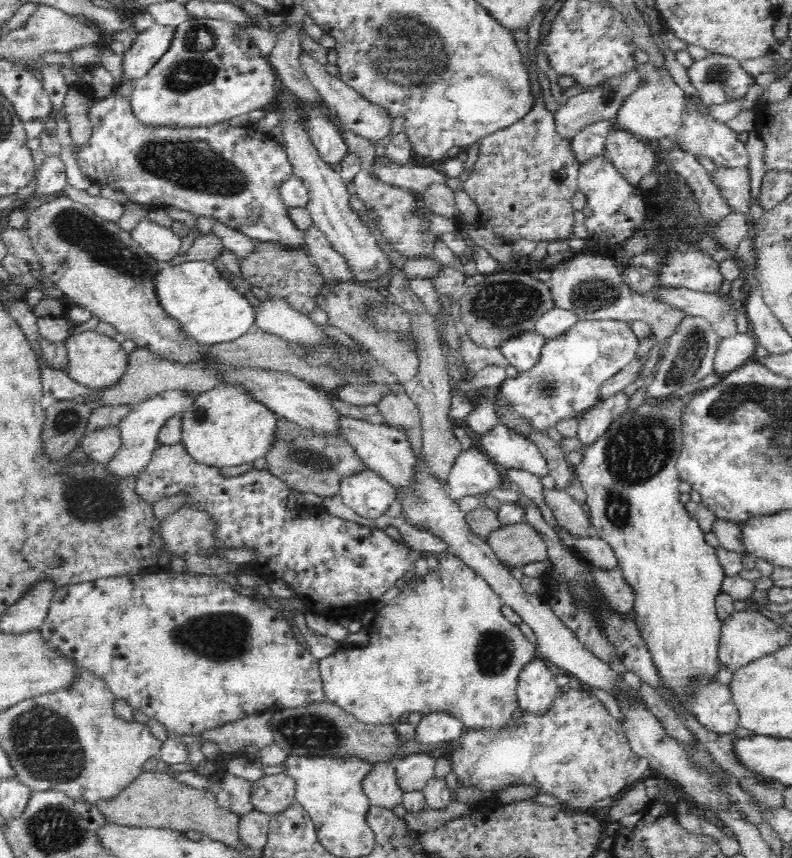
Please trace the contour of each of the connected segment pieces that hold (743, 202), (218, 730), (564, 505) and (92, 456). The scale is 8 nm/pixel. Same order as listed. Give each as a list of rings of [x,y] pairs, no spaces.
[[[716,166],[709,174],[712,183],[728,203],[730,212],[748,214],[752,206],[751,174],[746,168]]]
[[[254,713],[242,720],[208,729],[200,734],[200,738],[213,741],[220,752],[230,754],[238,751],[241,746],[254,744],[264,748],[274,743],[274,734],[269,722],[273,713]]]
[[[554,488],[544,489],[543,495],[560,528],[564,528],[573,538],[590,538],[590,528],[593,528],[591,518],[569,493]]]
[[[108,426],[88,432],[81,440],[81,451],[92,461],[100,464],[111,462],[122,444],[119,426]]]

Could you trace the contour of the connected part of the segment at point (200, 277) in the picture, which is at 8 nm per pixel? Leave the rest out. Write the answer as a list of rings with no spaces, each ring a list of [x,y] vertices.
[[[201,260],[169,265],[156,275],[155,285],[160,304],[164,307],[164,310],[181,324],[184,332],[192,340],[200,344],[209,346],[230,342],[255,329],[257,311],[254,305],[248,302],[248,298],[244,298],[241,284],[227,276],[215,262]]]

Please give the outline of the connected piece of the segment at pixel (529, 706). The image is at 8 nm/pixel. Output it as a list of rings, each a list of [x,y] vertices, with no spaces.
[[[536,658],[526,665],[516,688],[518,708],[536,716],[546,714],[560,688],[555,678],[542,659]]]

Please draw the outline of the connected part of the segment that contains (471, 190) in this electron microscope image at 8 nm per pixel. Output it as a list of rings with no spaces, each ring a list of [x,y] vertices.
[[[542,92],[533,109],[524,118],[480,138],[478,142],[478,159],[473,164],[469,178],[463,182],[463,190],[478,206],[480,228],[492,231],[500,241],[508,244],[520,238],[534,242],[562,241],[568,238],[574,226],[575,208],[571,202],[579,190],[577,184],[580,163],[571,147],[571,139],[558,134],[554,115],[546,109]]]

